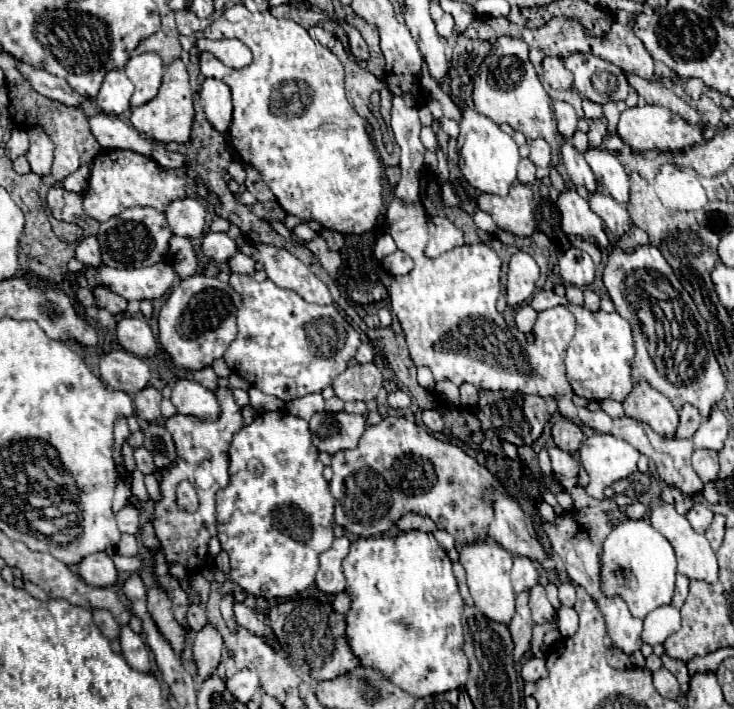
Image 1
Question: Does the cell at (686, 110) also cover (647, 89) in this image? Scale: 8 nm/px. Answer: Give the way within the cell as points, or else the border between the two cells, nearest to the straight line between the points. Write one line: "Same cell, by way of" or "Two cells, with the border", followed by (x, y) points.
Same cell, by way of (667, 96)

